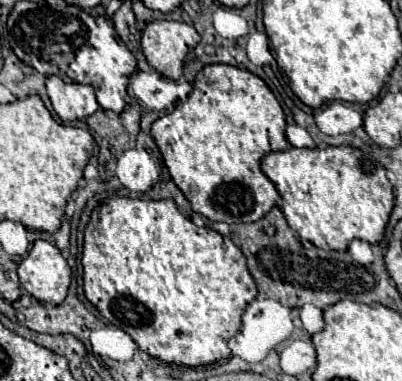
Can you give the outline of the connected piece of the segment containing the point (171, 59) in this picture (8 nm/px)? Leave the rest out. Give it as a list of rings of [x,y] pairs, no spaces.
[[[150,22],[140,38],[148,64],[170,80],[182,76],[182,66],[190,50],[200,42],[200,34],[186,22]]]

